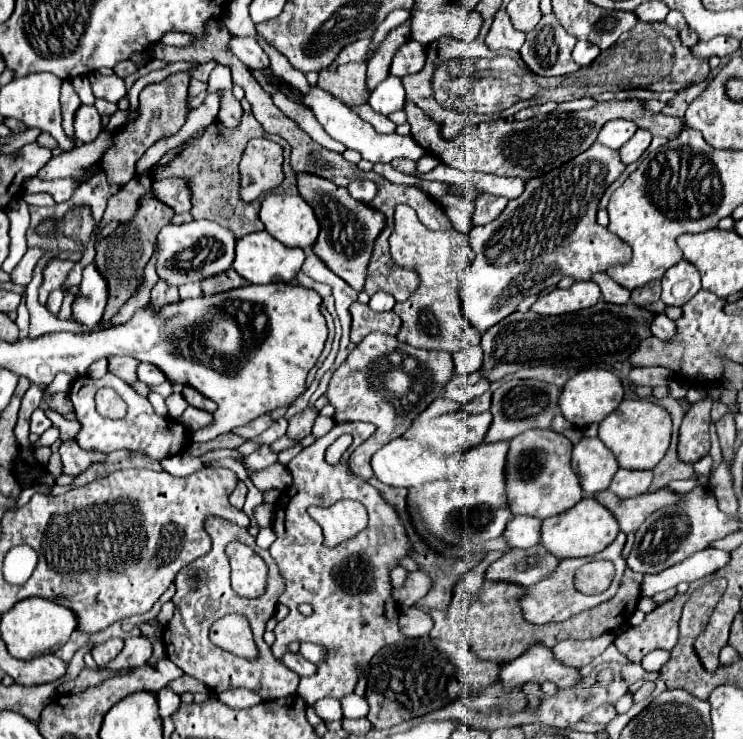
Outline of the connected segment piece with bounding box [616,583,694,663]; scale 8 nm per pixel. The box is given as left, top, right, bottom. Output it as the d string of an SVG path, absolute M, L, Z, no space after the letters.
M694 583L690 585L688 593L676 595L670 601L658 605L650 615L646 615L646 619L640 625L620 633L620 637L616 639L618 651L634 663L640 663L642 657L654 649L670 651L678 641L680 611L692 591Z

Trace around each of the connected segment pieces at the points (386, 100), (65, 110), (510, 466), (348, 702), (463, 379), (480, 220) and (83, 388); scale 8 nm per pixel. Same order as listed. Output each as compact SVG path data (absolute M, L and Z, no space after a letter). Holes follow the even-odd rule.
M390 75L388 79L384 79L370 95L368 105L382 113L382 115L390 115L394 111L400 111L404 107L404 87L402 87L402 79L396 75Z
M62 81L62 117L64 117L64 131L66 135L74 141L74 133L72 133L72 121L74 121L74 113L80 107L80 99L78 93L74 91L70 81Z
M528 429L510 441L506 457L506 495L512 515L530 515L548 519L574 507L584 491L570 467L572 443L552 429Z
M350 693L350 695L346 695L340 701L344 718L360 719L360 717L368 715L368 703L366 703L366 699L362 699L356 693Z
M480 371L472 373L472 375L454 375L448 385L442 391L444 399L450 399L454 403L466 405L472 399L480 397L484 391L488 391L490 383L484 381L484 377L480 377Z
M480 193L474 201L476 211L472 215L472 223L474 225L486 225L488 221L494 221L500 215L500 209L504 209L506 203L508 203L508 199L504 199L504 197Z
M106 373L102 379L92 379L88 375L84 377L76 377L72 381L72 387L70 387L70 401L74 405L74 411L76 411L76 417L78 421L82 423L82 431L78 433L76 441L78 445L84 449L84 451L92 451L92 453L104 453L104 455L110 455L114 451L120 451L120 449L128 449L128 451L140 451L152 459L164 459L172 453L172 447L180 445L180 449L188 443L188 431L186 427L182 427L178 421L166 421L162 417L158 417L150 405L150 401L146 397L140 397L124 379L116 377L114 373ZM102 387L112 387L118 395L122 395L122 399L126 401L128 405L128 413L126 413L126 419L118 419L118 421L112 421L112 419L106 419L102 415L98 415L96 411L96 391L102 389Z

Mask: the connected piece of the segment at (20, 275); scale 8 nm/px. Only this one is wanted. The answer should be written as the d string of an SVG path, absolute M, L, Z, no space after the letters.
M28 249L26 255L22 257L22 261L16 265L16 269L10 273L10 281L16 285L28 285L32 279L32 271L36 261L42 257L40 249Z

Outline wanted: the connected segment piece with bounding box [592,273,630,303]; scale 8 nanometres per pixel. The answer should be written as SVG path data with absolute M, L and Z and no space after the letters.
M598 273L592 281L598 283L600 291L602 291L602 297L608 301L608 303L628 303L630 299L630 291L616 285L606 273Z

